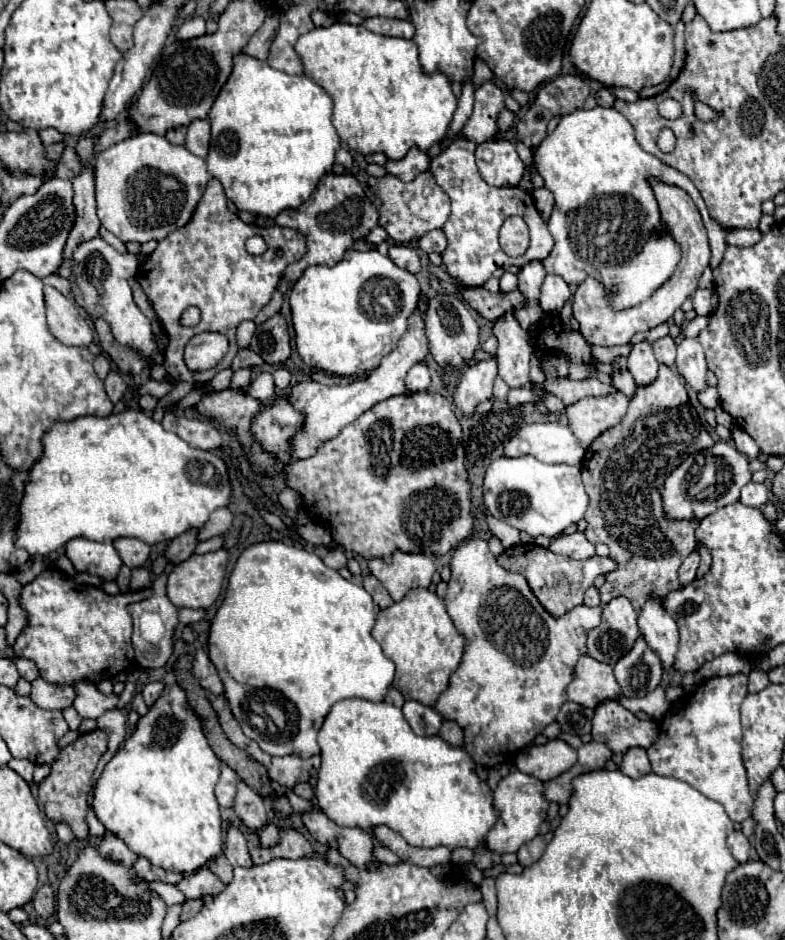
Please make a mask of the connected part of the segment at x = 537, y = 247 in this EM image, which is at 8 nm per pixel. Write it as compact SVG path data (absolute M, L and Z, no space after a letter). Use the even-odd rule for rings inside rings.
M459 136L439 156L435 156L431 160L431 174L435 176L435 180L441 186L441 190L451 198L451 216L449 216L449 220L443 226L443 232L445 232L445 238L447 238L447 248L441 252L443 266L453 278L459 278L467 286L481 286L483 282L487 282L491 278L491 274L495 272L497 266L525 266L531 260L543 260L553 248L553 238L551 238L551 234L547 230L547 222L539 216L539 210L535 208L533 196L527 190L519 188L519 186L503 186L503 188L489 186L479 176L479 170L477 170L477 164L475 164L475 156L473 156L475 154L475 146L477 146L475 142ZM507 216L521 216L527 222L529 230L531 230L529 250L523 256L517 256L517 258L507 256L499 248L499 240L497 240L499 228L501 228L501 224L505 222Z

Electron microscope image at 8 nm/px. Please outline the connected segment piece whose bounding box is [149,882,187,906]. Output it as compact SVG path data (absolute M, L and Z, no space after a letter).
M149 882L149 888L153 890L153 892L157 892L161 898L163 898L163 902L165 904L183 904L187 898L183 896L183 892L179 892L179 888L177 886L173 886L173 884L163 884L163 882Z

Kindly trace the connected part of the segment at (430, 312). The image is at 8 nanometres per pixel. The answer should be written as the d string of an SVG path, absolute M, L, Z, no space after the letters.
M435 294L429 298L425 312L425 334L429 340L431 356L443 368L447 368L447 364L455 370L463 368L465 364L471 362L473 352L481 346L477 322L469 312L469 308L465 306L465 302L455 294Z

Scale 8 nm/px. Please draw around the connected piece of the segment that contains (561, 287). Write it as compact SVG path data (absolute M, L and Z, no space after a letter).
M547 274L543 286L541 286L541 298L539 298L539 304L543 308L545 314L559 314L563 304L569 300L571 292L569 292L569 286L567 282L557 276L557 274Z

